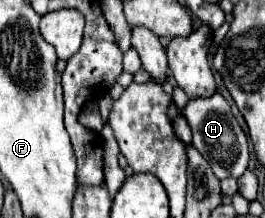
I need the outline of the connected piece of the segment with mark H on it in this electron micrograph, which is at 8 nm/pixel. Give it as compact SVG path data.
M215 93L211 97L191 99L183 107L183 117L187 119L191 131L193 131L193 147L207 157L207 163L211 165L217 179L227 177L239 177L247 169L249 161L249 145L243 129L239 127L237 119L231 113L229 103L223 99L223 95Z

